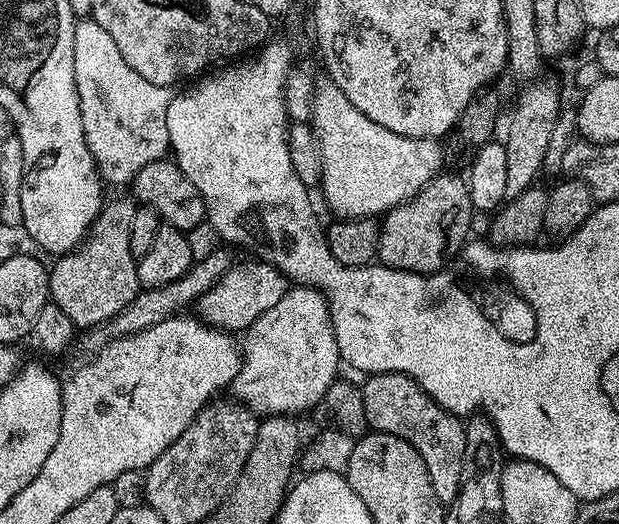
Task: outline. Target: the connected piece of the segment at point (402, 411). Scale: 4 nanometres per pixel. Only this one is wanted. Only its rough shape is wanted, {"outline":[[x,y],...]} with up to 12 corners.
{"outline":[[409,376],[362,384],[368,428],[410,442],[441,504],[460,492],[461,417]]}

